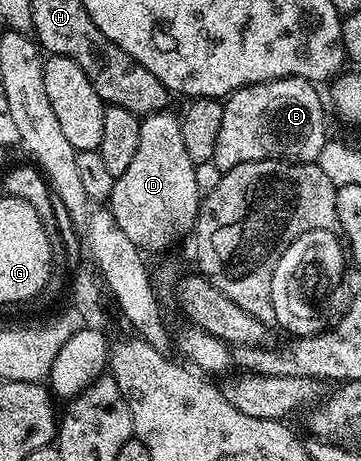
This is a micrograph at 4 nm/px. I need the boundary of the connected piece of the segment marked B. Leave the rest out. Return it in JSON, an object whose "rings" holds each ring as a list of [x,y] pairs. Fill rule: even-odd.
{"rings":[[[276,78],[244,86],[223,102],[223,125],[212,160],[224,172],[248,162],[316,163],[327,141],[325,106],[316,85],[302,78]]]}

